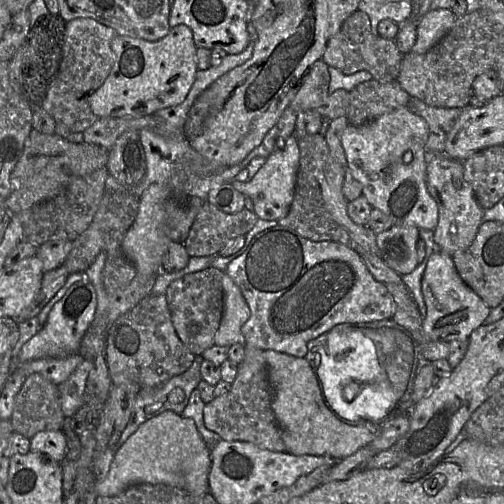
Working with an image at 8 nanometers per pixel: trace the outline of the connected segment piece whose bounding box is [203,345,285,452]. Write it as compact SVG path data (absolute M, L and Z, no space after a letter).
M245 345L245 357L238 365L238 373L229 391L215 397L207 403L203 410L205 427L216 433L221 440L244 441L274 452L285 452L281 430L272 410L273 392L268 378L268 367L264 358L264 350Z

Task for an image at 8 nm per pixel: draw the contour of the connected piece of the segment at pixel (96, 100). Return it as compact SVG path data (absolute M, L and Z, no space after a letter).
M188 26L173 27L168 35L155 42L116 35L111 49L111 71L104 84L88 98L89 106L98 118L154 115L186 99L198 70L197 47Z

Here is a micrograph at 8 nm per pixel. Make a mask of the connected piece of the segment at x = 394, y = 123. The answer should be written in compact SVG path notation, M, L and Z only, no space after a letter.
M402 107L365 125L348 124L341 136L348 175L362 184L362 195L367 198L373 208L386 214L393 225L415 226L418 229L434 231L438 224L438 206L428 191L428 153L425 150L428 134L427 122L408 107Z

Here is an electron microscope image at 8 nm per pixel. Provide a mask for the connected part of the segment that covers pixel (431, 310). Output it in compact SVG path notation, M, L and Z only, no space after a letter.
M438 251L427 264L422 278L422 292L427 308L423 319L424 338L426 341L452 342L466 340L471 333L484 324L491 308L462 280L452 256Z

